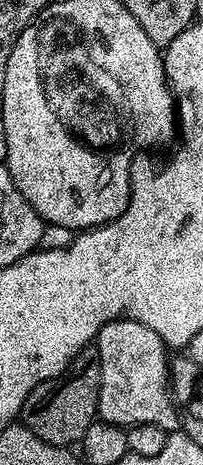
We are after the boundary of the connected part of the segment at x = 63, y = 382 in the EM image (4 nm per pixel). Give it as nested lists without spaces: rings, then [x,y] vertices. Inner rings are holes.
[[[88,345],[73,360],[70,369],[49,381],[38,383],[33,393],[29,393],[21,412],[21,422],[30,431],[37,433],[41,441],[49,441],[49,445],[71,447],[82,441],[85,429],[96,422],[98,409],[99,348]]]

